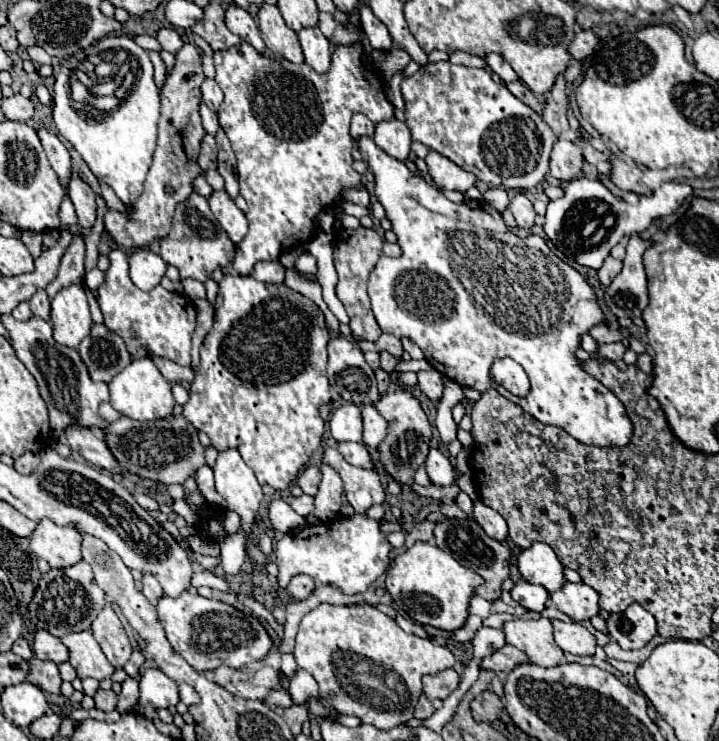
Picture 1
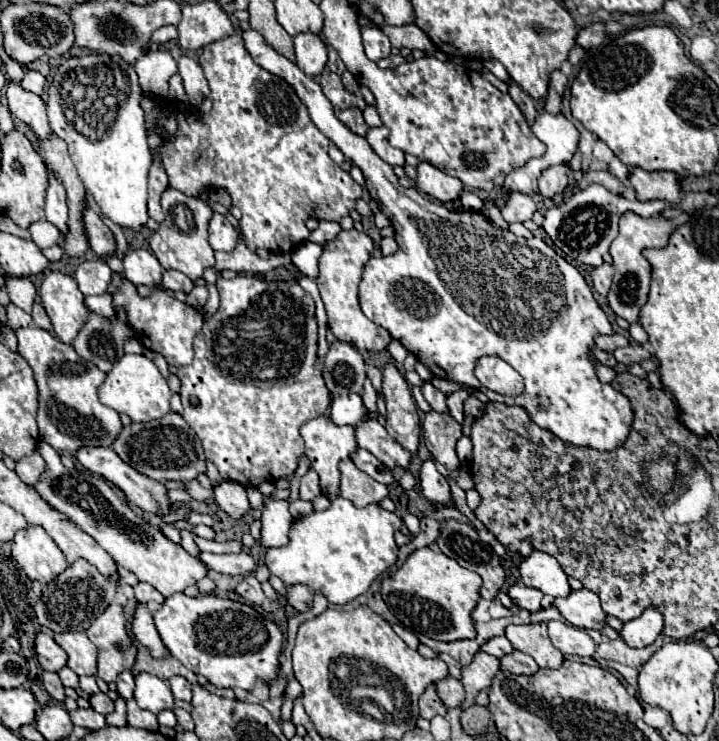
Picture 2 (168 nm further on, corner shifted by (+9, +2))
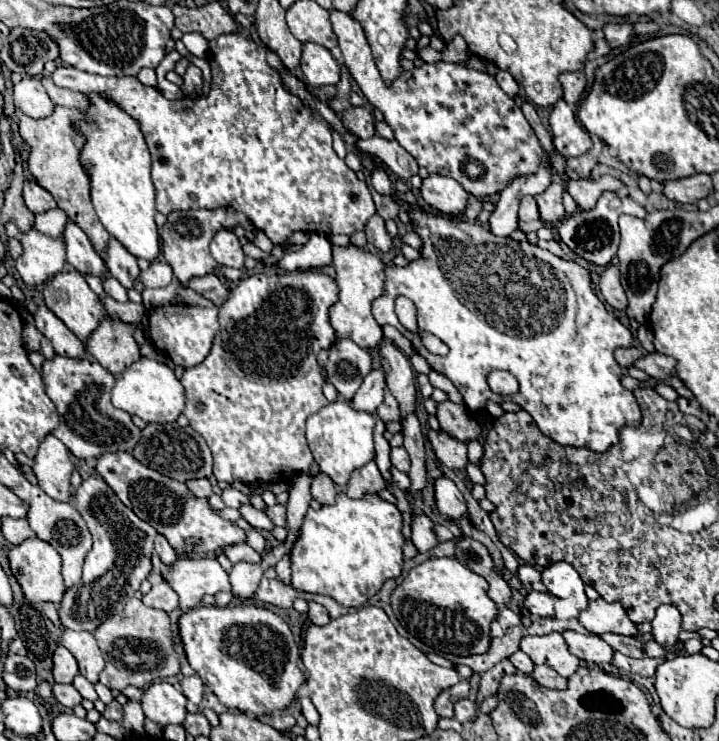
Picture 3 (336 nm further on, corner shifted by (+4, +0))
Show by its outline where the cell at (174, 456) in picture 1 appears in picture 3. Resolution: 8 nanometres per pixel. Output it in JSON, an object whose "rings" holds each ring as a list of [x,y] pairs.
{"rings":[[[176,422],[148,424],[142,430],[142,436],[132,450],[132,456],[140,464],[144,464],[148,468],[154,468],[160,474],[164,474],[168,478],[174,478],[178,482],[188,482],[188,480],[194,480],[194,478],[210,478],[212,476],[212,452],[208,448],[208,444],[190,426],[182,428]]]}

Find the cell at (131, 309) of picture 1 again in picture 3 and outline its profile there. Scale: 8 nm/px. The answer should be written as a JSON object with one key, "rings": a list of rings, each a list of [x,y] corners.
{"rings":[[[166,304],[158,306],[148,314],[148,338],[154,340],[152,346],[166,354],[176,366],[192,368],[200,364],[210,352],[212,338],[218,330],[218,308],[200,308],[186,304]]]}

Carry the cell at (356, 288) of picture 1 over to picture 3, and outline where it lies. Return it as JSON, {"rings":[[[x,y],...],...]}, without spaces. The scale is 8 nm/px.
{"rings":[[[334,246],[332,248],[332,266],[336,270],[334,282],[338,286],[338,302],[330,306],[330,324],[338,338],[350,338],[362,348],[376,348],[382,344],[382,326],[374,320],[370,312],[370,304],[378,294],[382,294],[382,278],[384,278],[384,262],[360,248],[360,246]]]}

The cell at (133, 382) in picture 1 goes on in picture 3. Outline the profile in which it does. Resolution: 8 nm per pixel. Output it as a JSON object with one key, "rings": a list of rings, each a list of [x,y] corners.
{"rings":[[[138,358],[126,370],[116,378],[116,384],[112,388],[112,404],[132,416],[142,418],[144,422],[174,422],[184,408],[186,396],[182,384],[176,380],[174,372],[156,360],[150,358]]]}

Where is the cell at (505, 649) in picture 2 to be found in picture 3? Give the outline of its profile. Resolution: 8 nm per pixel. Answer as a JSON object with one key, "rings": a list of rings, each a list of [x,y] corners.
{"rings":[[[518,650],[518,652],[514,652],[512,656],[510,656],[510,662],[516,666],[516,670],[518,672],[524,672],[524,674],[530,674],[530,670],[532,670],[532,660],[522,652],[522,650]]]}

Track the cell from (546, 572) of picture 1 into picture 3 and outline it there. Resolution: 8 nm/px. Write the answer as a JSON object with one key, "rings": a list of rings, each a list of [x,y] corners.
{"rings":[[[554,562],[542,570],[542,584],[552,596],[572,600],[578,610],[588,606],[588,598],[584,594],[584,582],[580,574],[566,562]]]}

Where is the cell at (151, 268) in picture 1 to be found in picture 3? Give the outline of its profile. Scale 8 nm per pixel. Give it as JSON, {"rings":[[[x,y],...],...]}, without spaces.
{"rings":[[[154,260],[150,262],[150,266],[146,270],[140,272],[140,282],[146,286],[146,288],[164,288],[172,282],[172,268],[168,262],[160,262],[160,260]]]}

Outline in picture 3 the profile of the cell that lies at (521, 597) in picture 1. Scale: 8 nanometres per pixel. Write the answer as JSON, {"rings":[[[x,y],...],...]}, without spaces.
{"rings":[[[532,590],[524,598],[524,608],[532,616],[554,616],[554,596],[548,592]]]}

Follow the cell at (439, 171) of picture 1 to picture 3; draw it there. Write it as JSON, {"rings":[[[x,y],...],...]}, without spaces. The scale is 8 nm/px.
{"rings":[[[440,174],[424,178],[420,194],[426,200],[426,204],[444,214],[460,216],[468,204],[466,190],[458,182],[454,182],[454,178],[446,178]]]}

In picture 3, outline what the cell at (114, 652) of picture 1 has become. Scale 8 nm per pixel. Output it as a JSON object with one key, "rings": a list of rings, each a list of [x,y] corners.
{"rings":[[[132,598],[120,614],[102,622],[94,632],[94,638],[98,640],[106,660],[106,666],[100,672],[100,682],[110,690],[124,690],[126,686],[144,688],[150,680],[176,676],[180,672],[168,614],[164,610],[144,606],[138,598]]]}

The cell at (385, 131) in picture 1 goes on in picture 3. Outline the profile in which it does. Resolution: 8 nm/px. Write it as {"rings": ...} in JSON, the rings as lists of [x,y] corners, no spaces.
{"rings":[[[372,136],[368,140],[360,140],[360,150],[378,156],[402,180],[410,180],[414,174],[418,174],[416,160],[396,140]]]}

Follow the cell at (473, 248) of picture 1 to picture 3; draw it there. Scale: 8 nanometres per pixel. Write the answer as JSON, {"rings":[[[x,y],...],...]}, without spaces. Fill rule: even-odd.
{"rings":[[[280,66],[278,74],[280,74],[282,82],[286,84],[286,88],[294,96],[298,96],[302,100],[302,104],[306,104],[318,116],[318,120],[322,120],[328,128],[336,130],[342,136],[344,144],[350,146],[358,154],[360,160],[364,160],[372,166],[370,178],[372,178],[374,190],[384,196],[390,196],[402,210],[408,212],[408,216],[412,218],[414,232],[424,242],[420,248],[418,260],[412,260],[406,268],[396,268],[396,266],[386,268],[384,292],[382,292],[382,296],[378,296],[372,302],[372,316],[376,318],[376,322],[380,326],[390,324],[390,326],[398,328],[412,342],[416,352],[422,358],[426,358],[426,362],[436,372],[440,372],[452,380],[452,384],[464,396],[466,408],[472,414],[480,414],[478,410],[484,410],[486,400],[494,400],[494,402],[512,400],[534,418],[534,422],[538,424],[538,428],[544,436],[548,436],[554,442],[564,444],[564,446],[588,448],[594,452],[606,452],[610,446],[618,444],[618,432],[622,426],[640,426],[640,422],[642,422],[640,406],[638,406],[636,398],[632,396],[632,392],[620,384],[624,370],[614,360],[614,348],[630,346],[632,334],[626,326],[622,326],[616,320],[614,314],[610,314],[604,308],[600,298],[594,294],[590,272],[586,268],[582,268],[574,262],[568,262],[568,260],[564,260],[564,266],[562,266],[562,258],[550,254],[548,250],[538,248],[536,244],[530,244],[528,240],[518,242],[508,236],[498,238],[490,230],[484,230],[476,222],[466,222],[458,216],[444,218],[442,214],[428,212],[426,208],[420,208],[418,204],[412,206],[406,200],[398,198],[390,176],[376,162],[376,156],[368,154],[368,152],[358,152],[358,148],[356,148],[358,138],[354,138],[354,134],[350,134],[344,128],[342,120],[332,110],[332,106],[318,100],[308,90],[308,84],[300,76],[290,72],[286,66]],[[398,296],[406,296],[414,302],[418,330],[438,336],[450,348],[450,352],[446,356],[438,356],[438,354],[428,352],[426,346],[422,344],[420,332],[410,332],[398,322],[398,316],[394,312],[394,300]],[[494,368],[510,370],[518,378],[518,382],[520,382],[518,394],[514,394],[512,398],[504,398],[504,396],[494,394],[488,388],[486,374],[488,374],[488,370],[494,370]]]}

